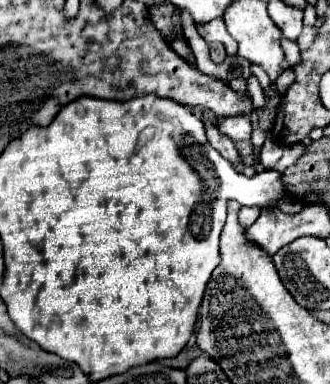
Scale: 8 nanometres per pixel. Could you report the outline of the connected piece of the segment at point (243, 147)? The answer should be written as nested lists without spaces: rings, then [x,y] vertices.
[[[242,141],[242,143],[236,143],[236,149],[240,153],[240,159],[246,167],[252,167],[254,165],[254,147],[250,141]]]

